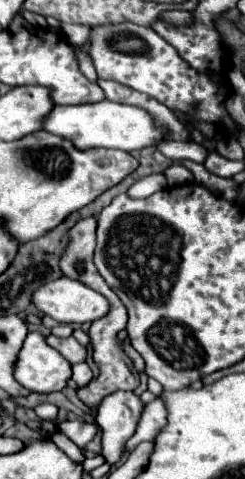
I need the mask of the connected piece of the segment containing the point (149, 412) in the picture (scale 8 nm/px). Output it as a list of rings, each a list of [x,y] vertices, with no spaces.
[[[156,398],[150,404],[146,404],[136,434],[124,446],[124,454],[130,454],[144,440],[152,442],[156,438],[158,430],[162,430],[162,426],[166,426],[166,418],[168,418],[166,416],[166,404],[162,398]]]

